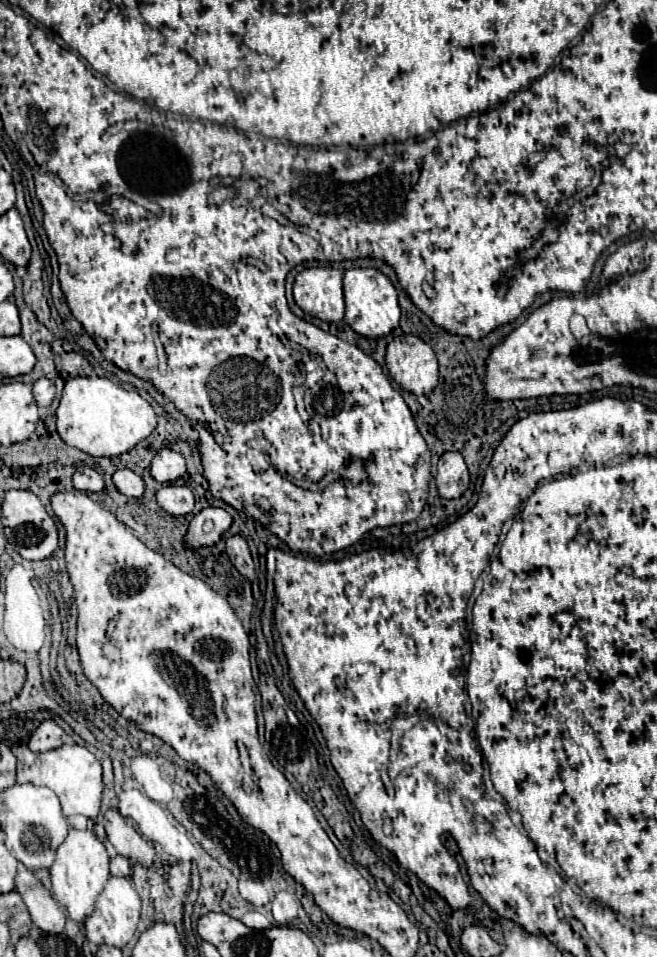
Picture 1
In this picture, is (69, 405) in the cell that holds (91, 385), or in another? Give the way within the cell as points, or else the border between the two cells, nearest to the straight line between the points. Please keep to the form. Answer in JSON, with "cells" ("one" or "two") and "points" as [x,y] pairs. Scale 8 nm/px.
{"cells":"one","points":[[74,405]]}

